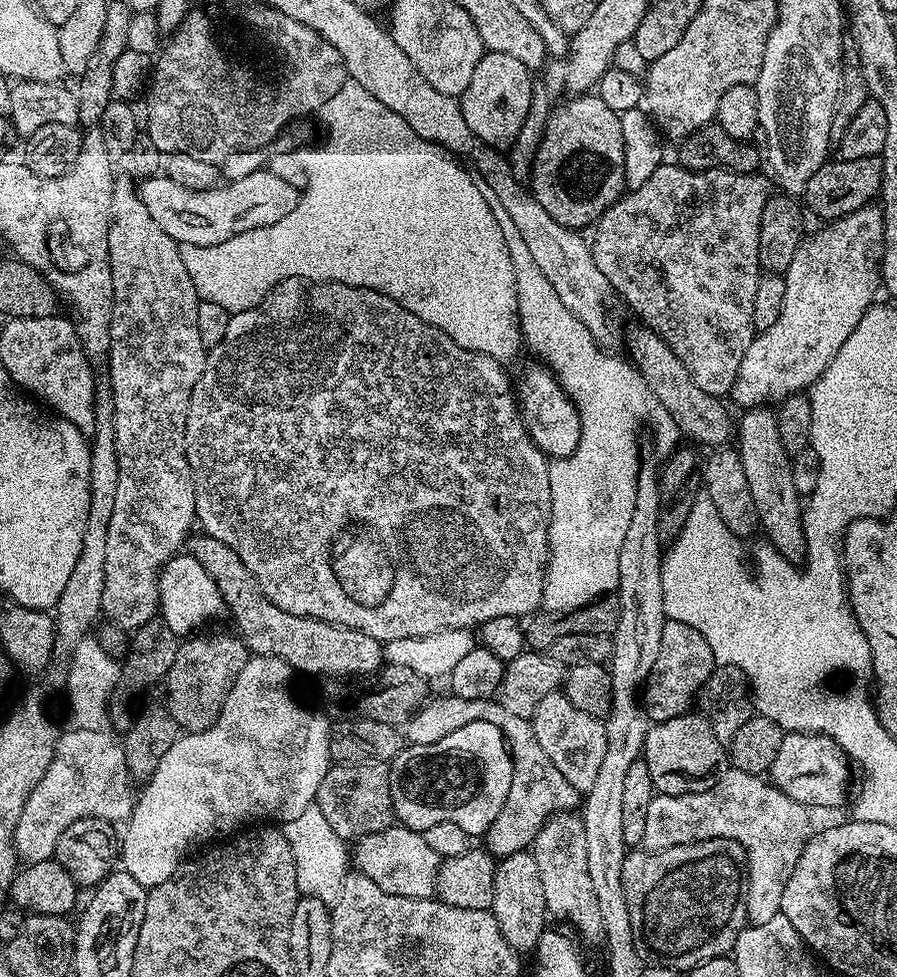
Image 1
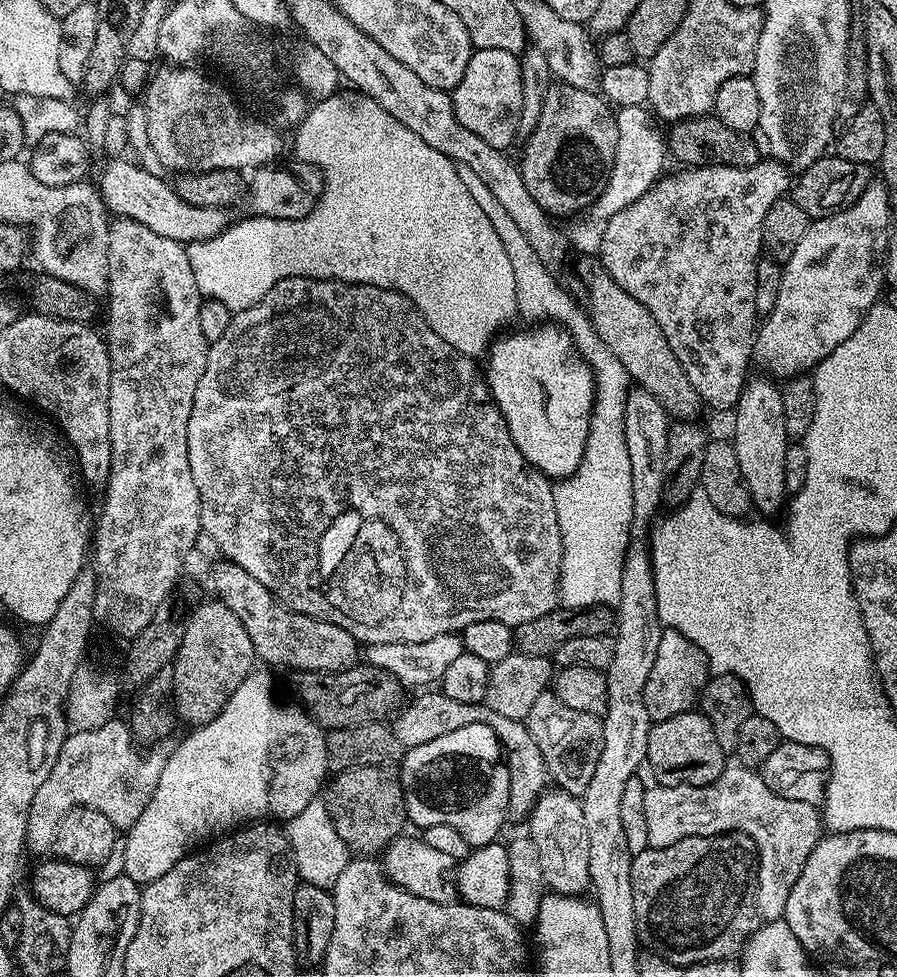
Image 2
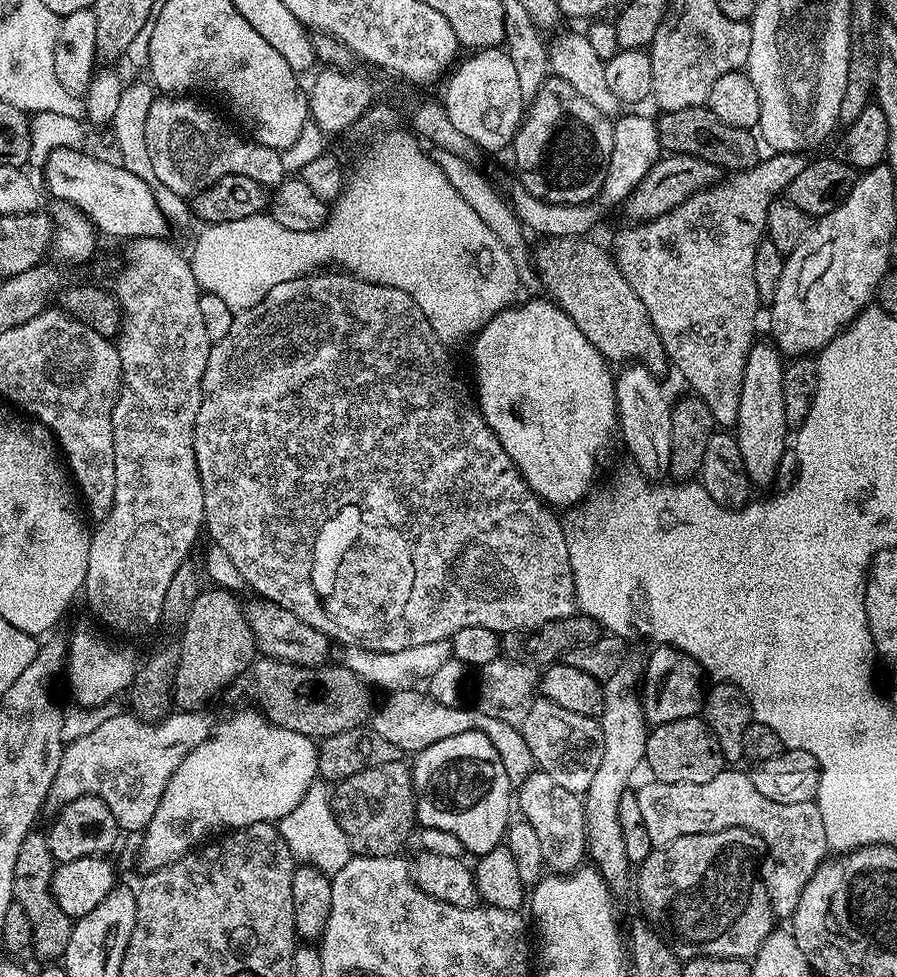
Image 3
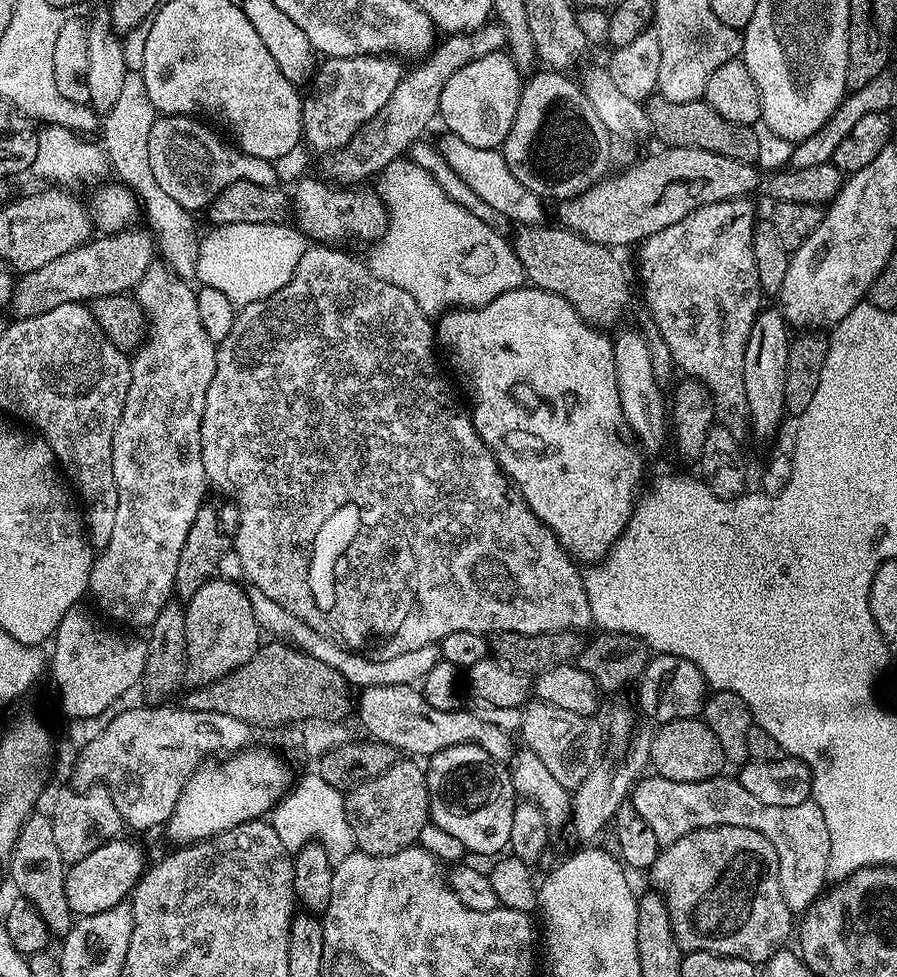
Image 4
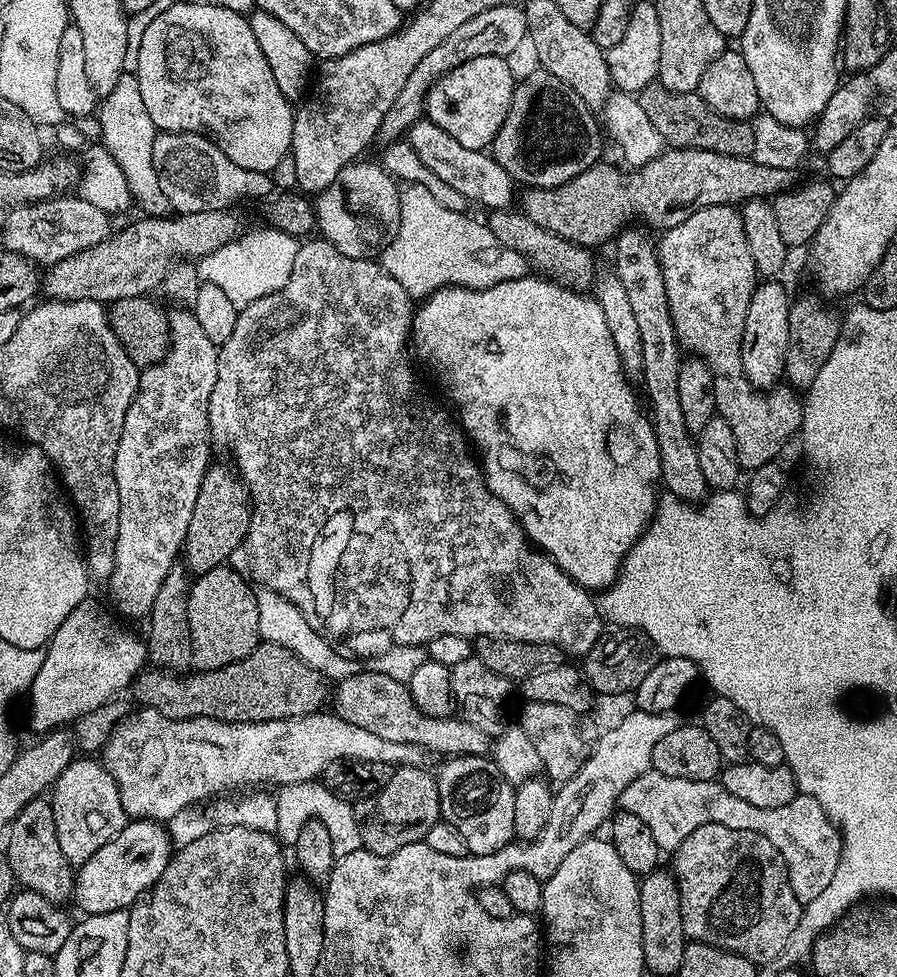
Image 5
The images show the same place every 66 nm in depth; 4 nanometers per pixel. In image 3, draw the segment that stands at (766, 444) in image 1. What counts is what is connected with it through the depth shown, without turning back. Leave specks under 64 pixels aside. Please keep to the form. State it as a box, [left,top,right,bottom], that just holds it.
[734,343,790,489]

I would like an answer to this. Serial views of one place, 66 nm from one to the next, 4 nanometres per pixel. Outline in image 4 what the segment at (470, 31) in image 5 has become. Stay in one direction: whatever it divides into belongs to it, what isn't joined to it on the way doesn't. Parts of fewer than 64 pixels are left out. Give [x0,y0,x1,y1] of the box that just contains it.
[323,22,508,186]

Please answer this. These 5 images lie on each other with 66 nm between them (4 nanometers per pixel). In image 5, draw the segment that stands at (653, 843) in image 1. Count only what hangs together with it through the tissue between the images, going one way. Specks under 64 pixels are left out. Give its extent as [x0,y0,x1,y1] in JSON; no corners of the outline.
[619,770,844,905]

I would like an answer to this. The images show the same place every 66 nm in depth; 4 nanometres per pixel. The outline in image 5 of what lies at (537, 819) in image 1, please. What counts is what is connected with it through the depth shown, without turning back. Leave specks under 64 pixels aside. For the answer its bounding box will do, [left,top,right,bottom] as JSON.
[334,670,490,758]

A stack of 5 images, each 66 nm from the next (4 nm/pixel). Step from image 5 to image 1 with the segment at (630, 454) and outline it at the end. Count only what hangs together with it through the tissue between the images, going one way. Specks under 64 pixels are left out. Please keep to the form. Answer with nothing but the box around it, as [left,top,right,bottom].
[518,366,580,458]

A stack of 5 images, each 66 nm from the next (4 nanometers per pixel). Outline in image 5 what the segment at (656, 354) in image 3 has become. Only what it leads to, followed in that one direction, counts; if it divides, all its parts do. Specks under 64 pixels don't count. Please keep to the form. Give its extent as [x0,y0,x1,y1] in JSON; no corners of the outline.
[486,209,594,290]

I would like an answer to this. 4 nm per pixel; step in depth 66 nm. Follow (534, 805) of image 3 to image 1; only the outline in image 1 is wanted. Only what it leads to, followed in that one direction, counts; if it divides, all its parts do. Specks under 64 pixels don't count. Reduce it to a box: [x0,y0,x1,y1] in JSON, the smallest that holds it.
[530,811,604,941]

